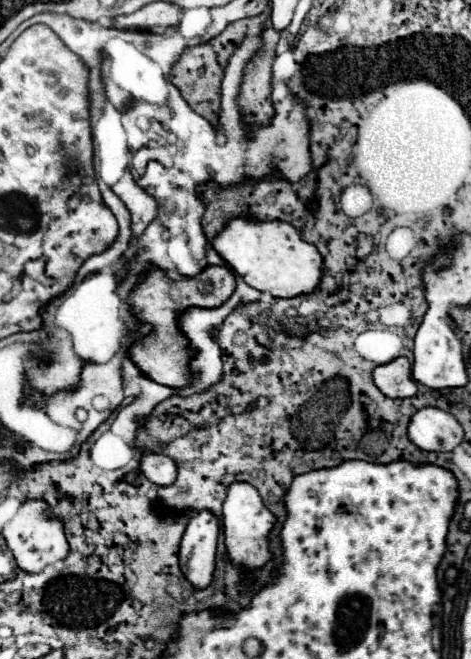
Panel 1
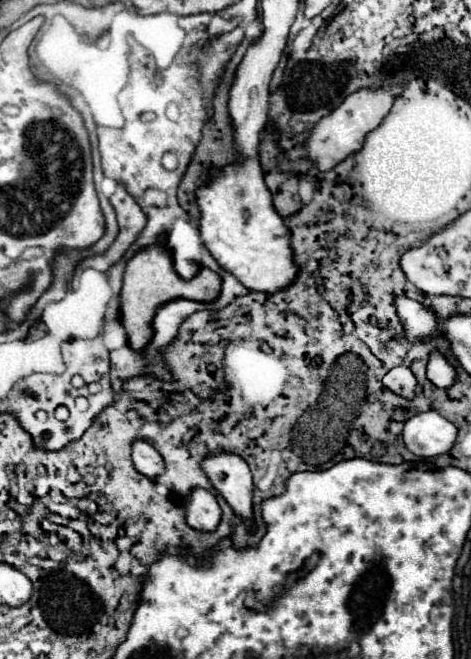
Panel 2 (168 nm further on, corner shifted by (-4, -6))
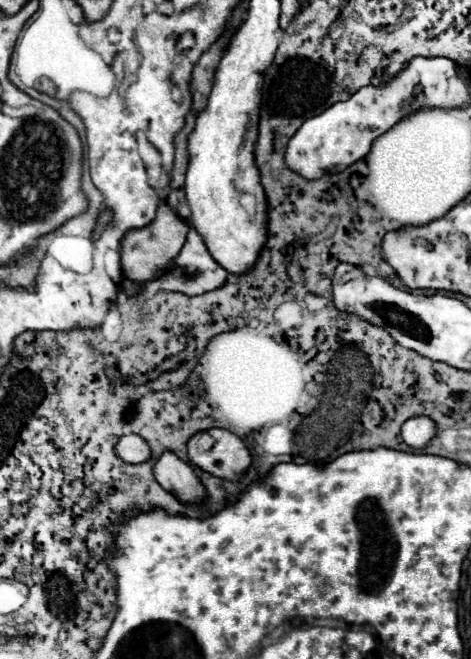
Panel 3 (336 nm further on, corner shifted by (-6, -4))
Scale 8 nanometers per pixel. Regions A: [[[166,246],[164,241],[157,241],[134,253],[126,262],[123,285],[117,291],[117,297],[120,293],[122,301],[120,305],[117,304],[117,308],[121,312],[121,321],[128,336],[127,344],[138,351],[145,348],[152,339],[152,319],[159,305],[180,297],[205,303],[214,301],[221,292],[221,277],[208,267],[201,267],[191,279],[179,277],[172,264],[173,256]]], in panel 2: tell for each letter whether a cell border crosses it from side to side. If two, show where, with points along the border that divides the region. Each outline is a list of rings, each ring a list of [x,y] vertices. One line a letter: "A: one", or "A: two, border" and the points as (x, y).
A: one

